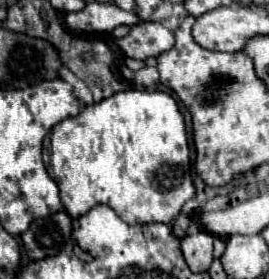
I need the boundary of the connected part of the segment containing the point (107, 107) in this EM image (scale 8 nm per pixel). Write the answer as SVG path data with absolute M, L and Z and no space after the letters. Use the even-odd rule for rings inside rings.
M121 91L95 105L87 105L77 117L54 126L43 141L43 161L47 173L61 191L63 207L71 217L85 215L95 205L109 205L125 223L171 223L185 201L195 197L191 179L189 143L185 119L177 101L163 91Z

